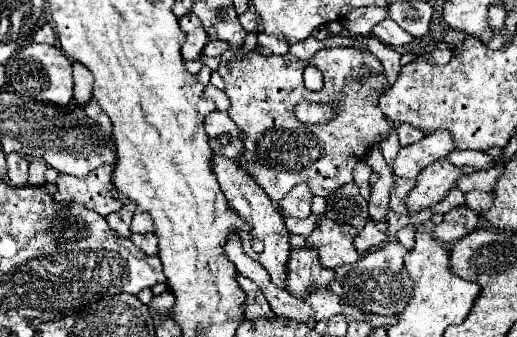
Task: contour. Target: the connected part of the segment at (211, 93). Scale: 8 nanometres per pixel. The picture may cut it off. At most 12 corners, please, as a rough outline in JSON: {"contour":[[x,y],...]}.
{"contour":[[213,85],[205,87],[207,97],[215,101],[217,109],[229,109],[231,101]]}

